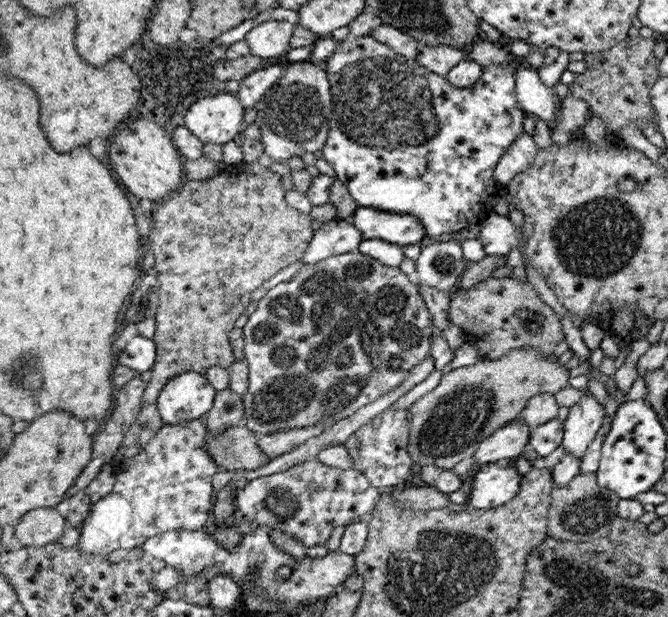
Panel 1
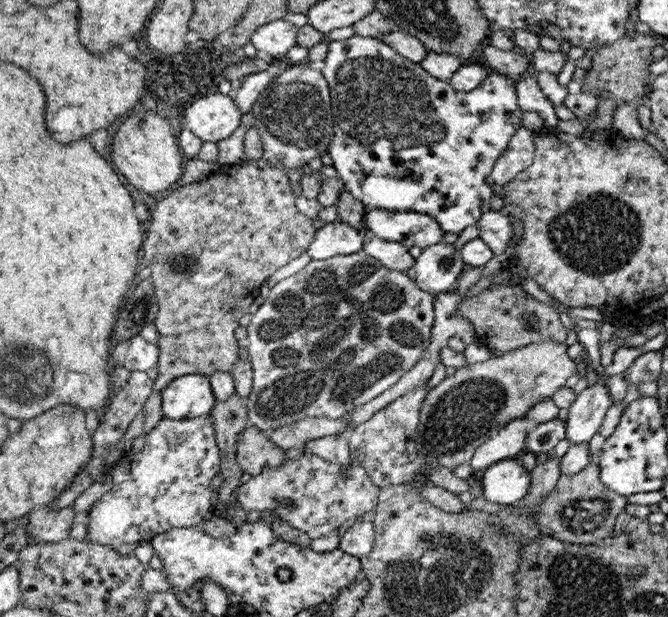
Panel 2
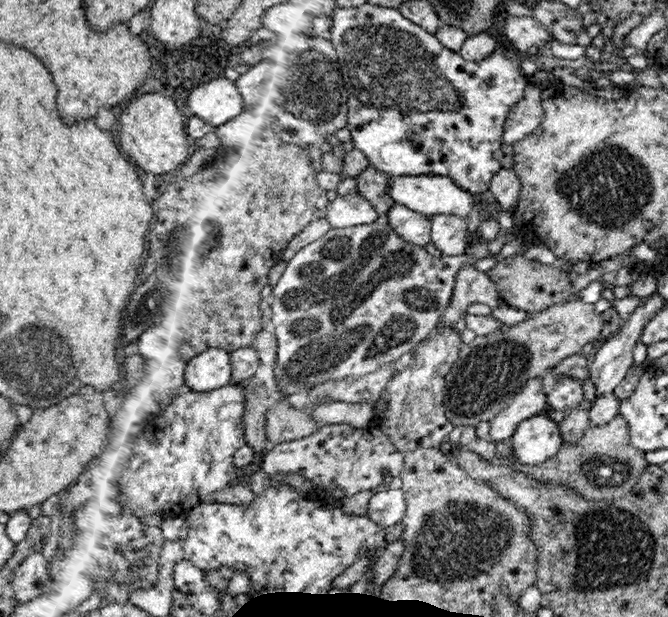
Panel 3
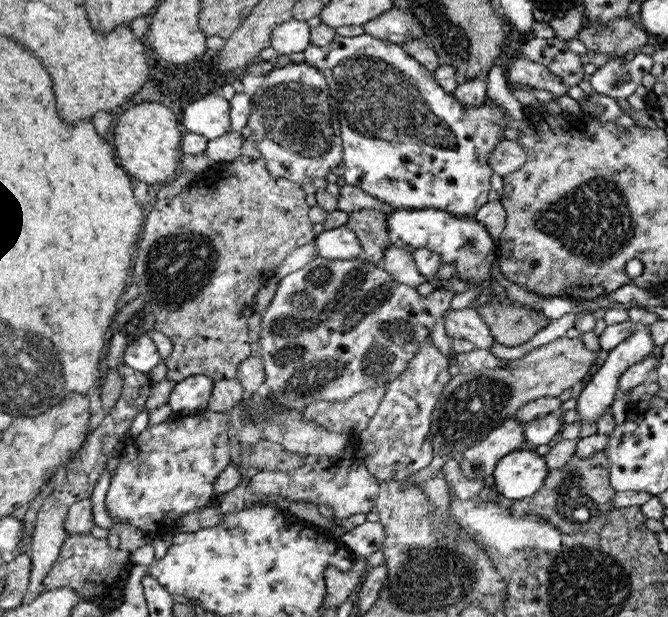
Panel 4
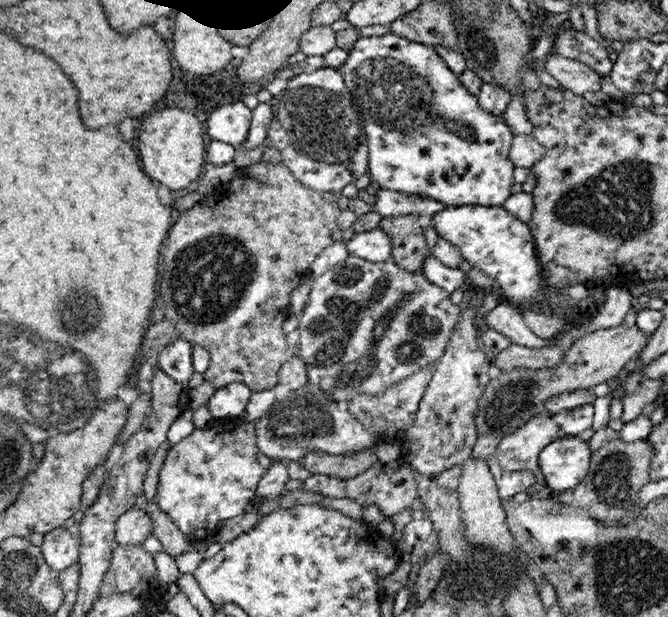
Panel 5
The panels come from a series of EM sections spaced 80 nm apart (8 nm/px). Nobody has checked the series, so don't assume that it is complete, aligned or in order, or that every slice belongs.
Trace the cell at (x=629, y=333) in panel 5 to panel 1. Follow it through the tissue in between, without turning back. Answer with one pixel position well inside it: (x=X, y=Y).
(x=447, y=426)

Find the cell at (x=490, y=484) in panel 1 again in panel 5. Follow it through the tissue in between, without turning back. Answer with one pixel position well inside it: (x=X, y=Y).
(x=566, y=462)

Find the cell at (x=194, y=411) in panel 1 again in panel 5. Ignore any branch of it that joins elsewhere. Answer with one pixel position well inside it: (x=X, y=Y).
(x=227, y=402)

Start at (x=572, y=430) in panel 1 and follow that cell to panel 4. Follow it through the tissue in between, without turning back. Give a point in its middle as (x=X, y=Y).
(x=598, y=395)

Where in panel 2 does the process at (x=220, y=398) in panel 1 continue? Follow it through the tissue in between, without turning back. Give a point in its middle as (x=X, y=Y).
(x=230, y=417)

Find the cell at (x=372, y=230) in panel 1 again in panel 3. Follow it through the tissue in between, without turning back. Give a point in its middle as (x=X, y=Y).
(x=435, y=195)

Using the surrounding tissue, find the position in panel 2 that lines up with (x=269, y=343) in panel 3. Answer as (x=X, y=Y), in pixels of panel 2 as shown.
(x=250, y=371)

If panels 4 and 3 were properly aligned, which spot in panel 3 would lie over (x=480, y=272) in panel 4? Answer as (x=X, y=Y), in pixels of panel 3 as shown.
(x=495, y=235)

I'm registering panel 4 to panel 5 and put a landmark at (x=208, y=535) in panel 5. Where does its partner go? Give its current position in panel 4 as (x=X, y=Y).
(x=166, y=526)

